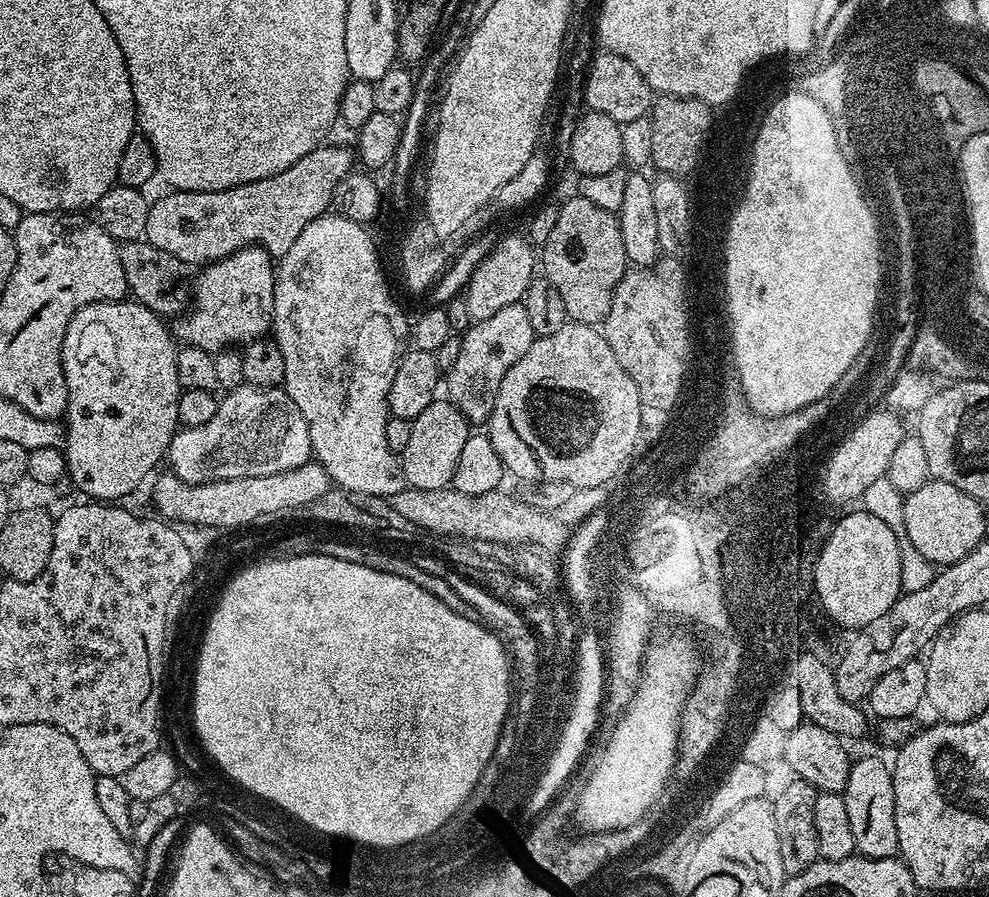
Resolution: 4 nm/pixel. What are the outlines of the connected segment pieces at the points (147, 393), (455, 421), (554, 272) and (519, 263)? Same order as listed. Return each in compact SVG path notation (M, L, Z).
M132 298L123 300L103 300L97 304L87 304L82 306L72 315L72 321L68 324L68 329L62 342L62 366L64 367L64 377L68 387L68 410L66 413L66 443L62 451L64 457L68 459L67 479L72 480L71 487L77 493L85 492L85 497L96 502L120 502L123 496L128 496L148 475L151 477L157 471L156 463L165 459L168 447L175 438L180 419L178 418L178 398L181 394L180 383L178 382L178 366L176 365L177 341L163 319L147 308L146 305L137 302Z
M438 398L422 410L422 414L412 421L412 426L409 443L400 454L405 483L416 489L449 487L457 469L458 457L470 434L470 422L451 401Z
M573 194L568 201L560 204L558 222L542 245L542 272L552 283L554 290L562 294L562 306L566 306L566 314L571 323L603 325L610 314L610 302L614 302L614 290L629 268L626 246L622 246L622 230L617 213L602 210L579 194Z
M527 235L504 236L484 257L480 265L472 272L468 280L468 289L463 289L466 307L470 310L472 321L491 318L511 304L519 304L524 299L524 291L534 279L534 271L538 268L538 252Z

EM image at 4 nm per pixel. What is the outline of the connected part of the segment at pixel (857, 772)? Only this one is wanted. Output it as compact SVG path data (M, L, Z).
M864 756L853 759L850 776L842 793L846 802L846 815L850 817L850 826L854 830L856 852L868 856L871 860L893 858L899 853L898 826L894 826L894 782L889 765L884 765L876 756Z

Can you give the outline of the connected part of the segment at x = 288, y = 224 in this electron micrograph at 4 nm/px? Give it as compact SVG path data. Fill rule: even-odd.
M325 142L320 147L310 150L290 170L282 170L270 178L262 178L258 182L246 182L226 190L213 192L178 192L169 191L169 196L153 199L148 206L146 230L144 236L147 243L158 250L166 250L166 254L174 254L185 266L203 266L213 264L216 260L226 258L243 248L259 246L265 248L273 258L279 258L294 246L294 238L306 230L310 222L329 211L328 203L334 200L344 180L354 171L354 152L351 147L343 148L340 144Z

